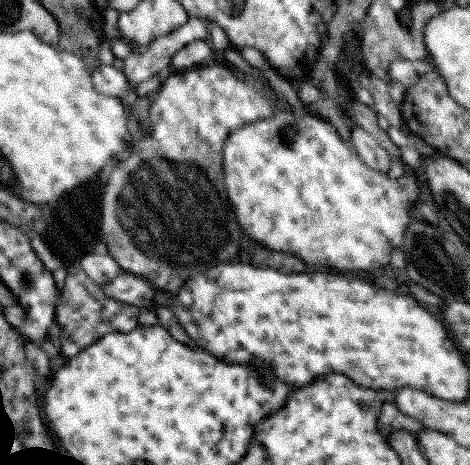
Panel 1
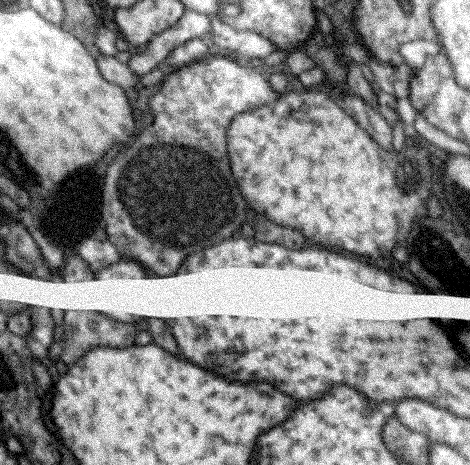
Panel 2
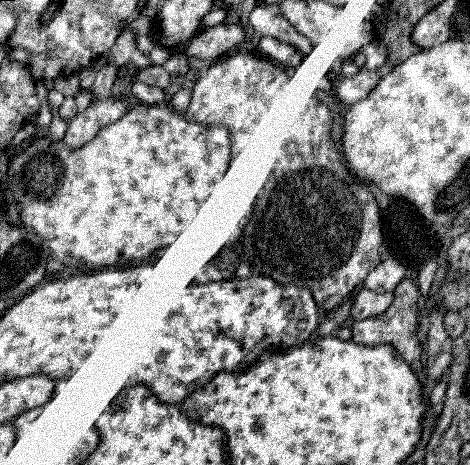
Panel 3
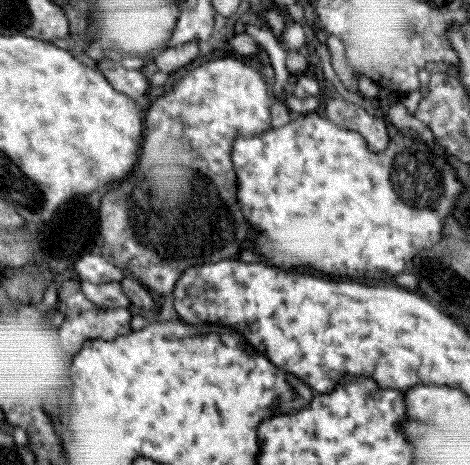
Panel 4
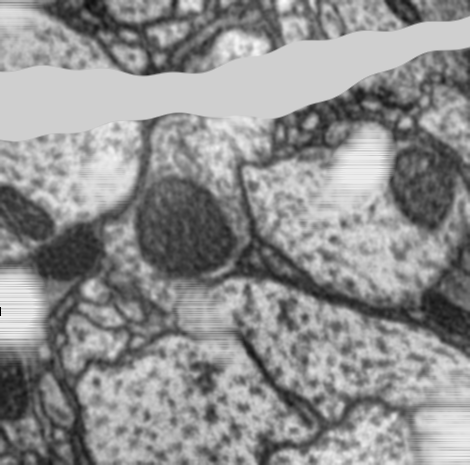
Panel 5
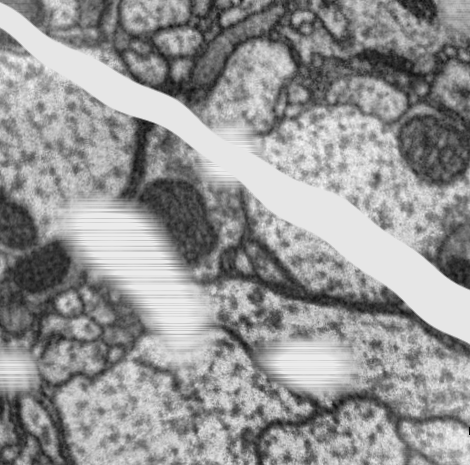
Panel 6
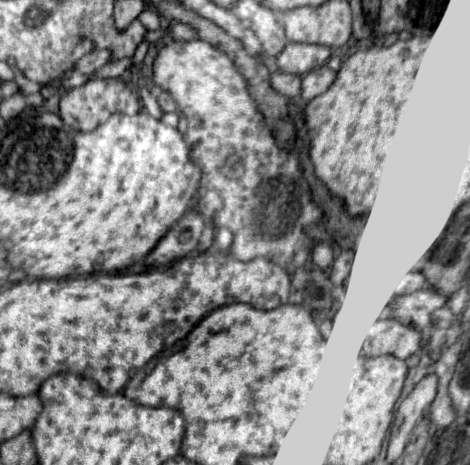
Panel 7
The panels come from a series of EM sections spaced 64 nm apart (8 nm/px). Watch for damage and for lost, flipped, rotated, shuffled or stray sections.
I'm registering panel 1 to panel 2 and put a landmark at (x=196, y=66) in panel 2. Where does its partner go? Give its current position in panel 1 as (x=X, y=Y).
(x=196, y=69)

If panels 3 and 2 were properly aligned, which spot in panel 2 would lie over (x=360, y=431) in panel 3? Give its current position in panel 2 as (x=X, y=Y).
(x=120, y=439)

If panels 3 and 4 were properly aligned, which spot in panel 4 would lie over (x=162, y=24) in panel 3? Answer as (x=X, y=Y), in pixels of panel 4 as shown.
(x=295, y=32)

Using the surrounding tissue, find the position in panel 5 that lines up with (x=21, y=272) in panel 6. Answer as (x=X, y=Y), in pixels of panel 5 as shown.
(x=45, y=260)

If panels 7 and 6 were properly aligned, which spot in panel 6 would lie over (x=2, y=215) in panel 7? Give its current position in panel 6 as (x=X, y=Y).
(x=467, y=202)

